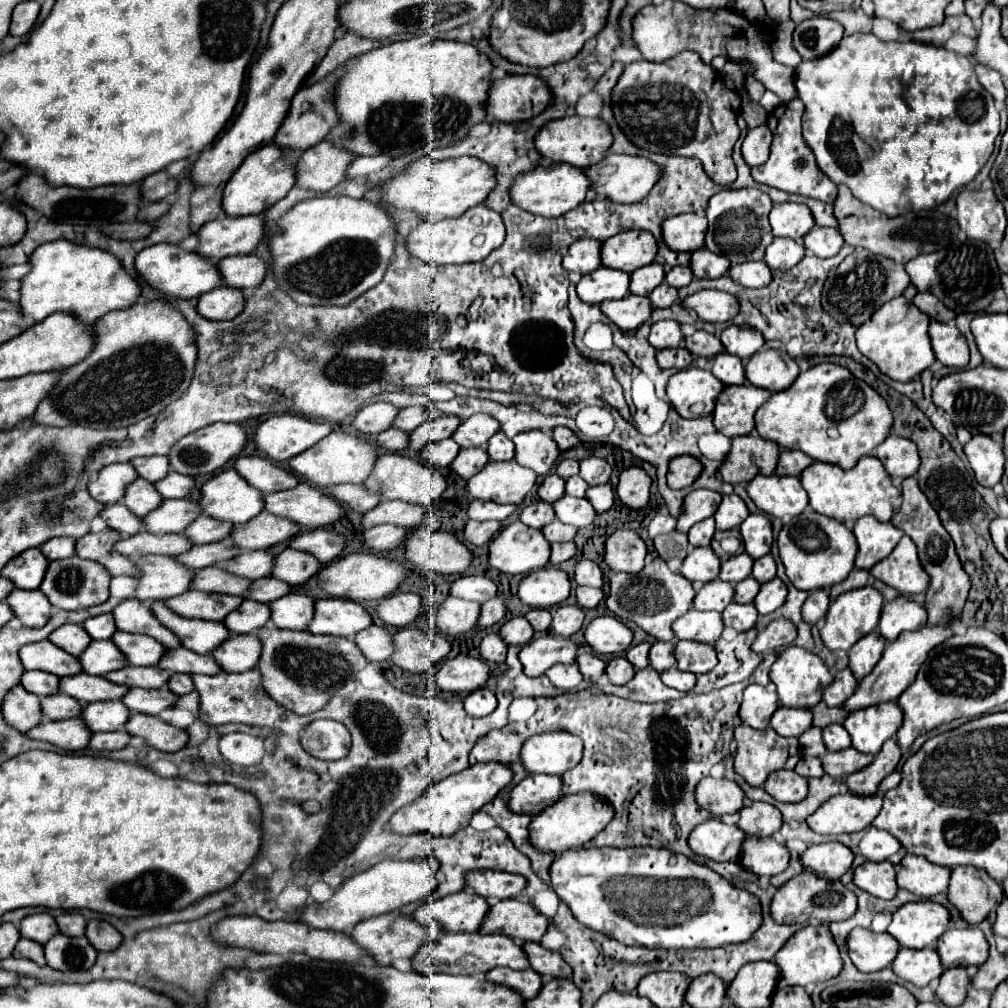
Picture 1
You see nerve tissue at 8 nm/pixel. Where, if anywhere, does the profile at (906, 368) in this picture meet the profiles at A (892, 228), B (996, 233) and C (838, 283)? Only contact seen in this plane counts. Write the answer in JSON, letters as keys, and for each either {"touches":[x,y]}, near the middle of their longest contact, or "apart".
{"A":"apart","B":"apart","C":{"touches":[878,308]}}

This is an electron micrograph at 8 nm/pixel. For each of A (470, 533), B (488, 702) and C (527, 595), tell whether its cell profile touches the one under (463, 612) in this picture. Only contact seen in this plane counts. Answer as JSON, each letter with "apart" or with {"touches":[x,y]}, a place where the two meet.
{"A":"apart","B":"apart","C":"apart"}

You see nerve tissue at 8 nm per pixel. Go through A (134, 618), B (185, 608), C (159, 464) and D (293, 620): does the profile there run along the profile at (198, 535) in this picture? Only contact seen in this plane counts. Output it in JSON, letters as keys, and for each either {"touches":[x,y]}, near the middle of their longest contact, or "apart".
{"A":"apart","B":"apart","C":"apart","D":"apart"}

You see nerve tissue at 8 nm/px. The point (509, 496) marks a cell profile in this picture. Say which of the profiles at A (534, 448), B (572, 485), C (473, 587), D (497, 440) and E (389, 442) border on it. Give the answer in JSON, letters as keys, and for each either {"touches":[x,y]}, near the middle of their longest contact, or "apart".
{"A":{"touches":[527,467]},"B":"apart","C":"apart","D":{"touches":[501,461]},"E":"apart"}

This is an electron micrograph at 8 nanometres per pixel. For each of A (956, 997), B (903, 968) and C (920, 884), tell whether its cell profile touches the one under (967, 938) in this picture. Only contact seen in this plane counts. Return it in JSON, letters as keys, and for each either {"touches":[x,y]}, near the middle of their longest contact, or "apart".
{"A":{"touches":[954,966]},"B":{"touches":[939,958]},"C":"apart"}

